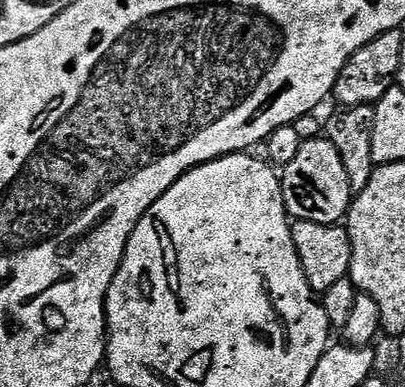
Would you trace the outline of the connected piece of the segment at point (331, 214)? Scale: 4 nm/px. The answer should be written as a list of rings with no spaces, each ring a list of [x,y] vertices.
[[[318,137],[302,141],[298,155],[292,159],[291,165],[283,168],[280,177],[285,210],[294,220],[331,225],[340,224],[348,216],[355,192],[347,181],[347,169],[343,169],[343,160],[329,139]]]

